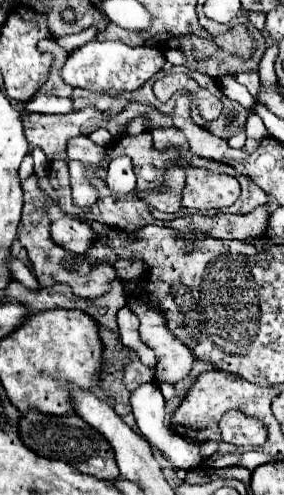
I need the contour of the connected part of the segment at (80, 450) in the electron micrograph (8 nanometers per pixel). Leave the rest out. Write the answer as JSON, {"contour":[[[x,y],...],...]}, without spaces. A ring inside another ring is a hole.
{"contour":[[[29,409],[27,415],[21,417],[21,431],[19,431],[21,441],[25,447],[35,451],[41,457],[53,457],[69,463],[75,467],[79,473],[93,475],[97,479],[115,479],[119,477],[119,469],[115,465],[115,455],[111,445],[99,433],[89,427],[83,419],[77,415],[47,415],[37,409]],[[53,453],[53,455],[51,455]]]}

